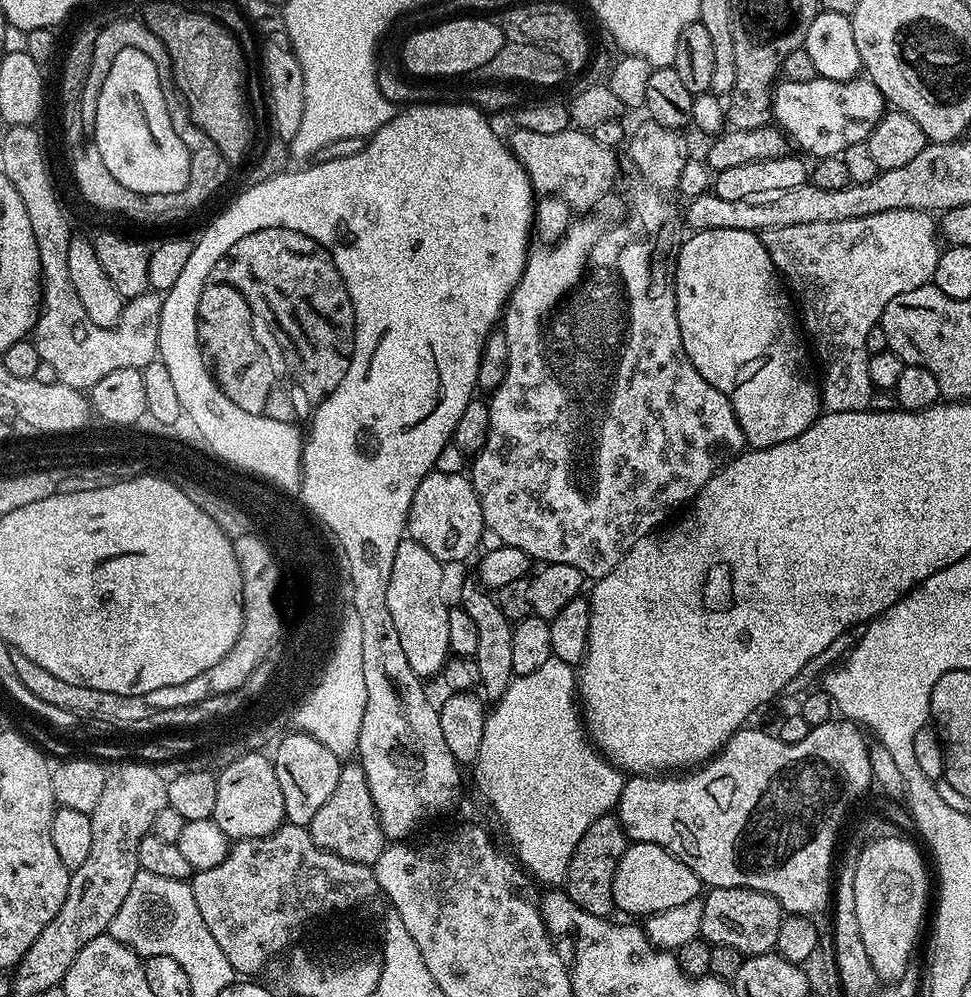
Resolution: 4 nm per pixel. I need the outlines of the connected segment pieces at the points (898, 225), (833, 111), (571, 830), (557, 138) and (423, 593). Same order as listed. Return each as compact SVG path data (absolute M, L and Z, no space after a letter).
M922 209L884 210L882 213L867 214L866 217L850 218L849 221L812 222L810 225L766 229L759 233L759 238L783 283L798 301L803 327L805 324L812 335L816 356L824 367L823 407L829 412L869 411L873 407L874 389L868 369L866 334L870 334L872 327L880 323L880 315L890 298L898 298L898 294L906 294L906 290L918 290L918 286L933 279L942 251L942 240L933 213Z
M817 75L810 82L781 79L775 85L772 94L772 114L775 123L795 147L797 144L801 148L801 153L809 152L812 158L840 156L850 146L865 143L874 126L884 117L885 111L884 96L867 78L832 81L830 78Z
M554 655L538 666L538 670L513 676L510 686L506 686L506 694L491 705L474 770L477 790L492 807L493 814L500 816L516 847L515 859L530 874L532 871L536 879L548 884L544 886L563 885L574 846L578 846L582 834L590 830L594 818L609 815L619 805L626 779L625 773L597 751L578 715L577 669Z
M569 126L558 134L534 134L534 130L521 128L516 128L513 133L512 137L510 135L507 137L506 143L511 148L513 156L517 156L520 160L520 165L526 170L533 189L540 196L561 196L576 214L593 211L607 197L604 195L611 190L620 164L616 161L617 153L611 148L602 146L602 142L592 137L591 131Z
M411 538L400 541L394 554L394 570L390 570L390 586L386 586L386 606L390 606L390 618L394 618L394 626L398 629L402 654L406 654L410 661L410 670L414 670L419 678L439 677L450 659L450 625L446 622L449 605L444 604L444 571L445 565L438 558L434 558L434 554L426 550L426 546Z

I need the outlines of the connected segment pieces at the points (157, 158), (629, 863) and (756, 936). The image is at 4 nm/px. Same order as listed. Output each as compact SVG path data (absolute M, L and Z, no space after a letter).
M130 49L118 50L116 63L112 64L112 72L108 72L108 84L104 88L104 96L96 107L96 145L98 154L102 154L102 162L106 162L106 170L126 186L126 190L140 192L143 196L170 194L172 188L180 188L184 184L184 176L188 176L188 156L184 156L184 148L180 148L180 140L172 136L172 128L168 128L168 116L164 116L164 100L160 100L160 84L156 84L157 68L148 64L148 56Z
M629 843L618 862L618 870L614 870L616 908L629 912L632 918L647 918L656 912L670 910L673 906L682 906L682 902L697 899L701 892L702 885L694 870L657 844Z
M718 887L709 889L703 901L700 936L709 944L730 946L746 958L775 949L786 913L772 895L749 888Z

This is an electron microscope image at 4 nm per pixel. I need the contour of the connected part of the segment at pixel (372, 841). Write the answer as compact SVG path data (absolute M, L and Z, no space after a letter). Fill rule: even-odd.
M348 762L341 767L340 781L338 786L334 786L334 794L326 798L322 810L314 814L306 827L322 850L330 850L350 862L375 865L386 847L386 837L376 819L374 798L370 798L370 786L359 762Z

